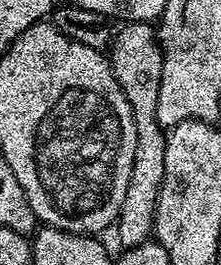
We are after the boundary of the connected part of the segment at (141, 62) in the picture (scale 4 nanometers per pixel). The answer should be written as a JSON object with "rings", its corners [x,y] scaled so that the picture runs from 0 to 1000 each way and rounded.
{"rings":[[[579,79],[534,98],[493,174],[502,275],[529,298],[548,343],[593,408],[602,464],[620,479],[620,570],[602,585],[602,645],[584,645],[584,706],[566,706],[566,751],[520,826],[511,879],[538,891],[543,928],[593,940],[688,906],[701,875],[710,751],[729,691],[747,675],[747,475],[710,449],[710,389],[729,343],[729,238],[738,196],[719,174],[719,128],[679,79]]]}

